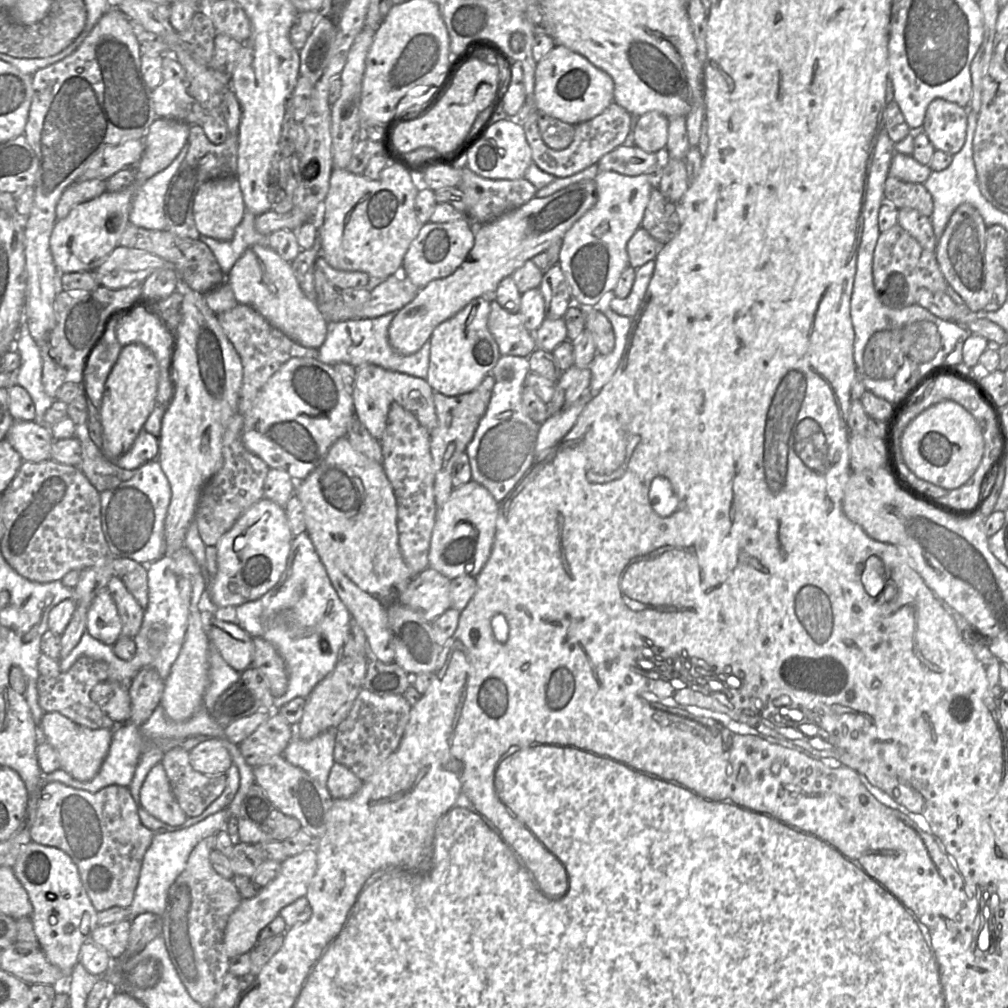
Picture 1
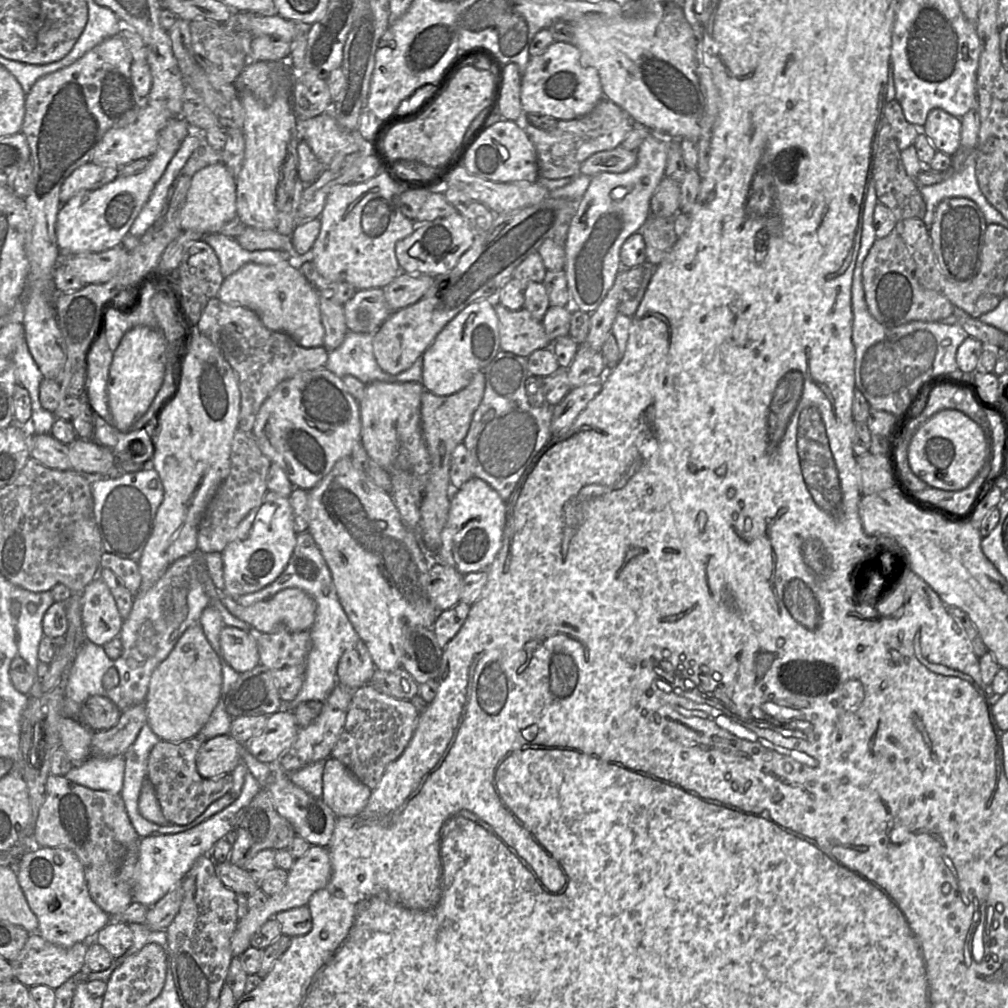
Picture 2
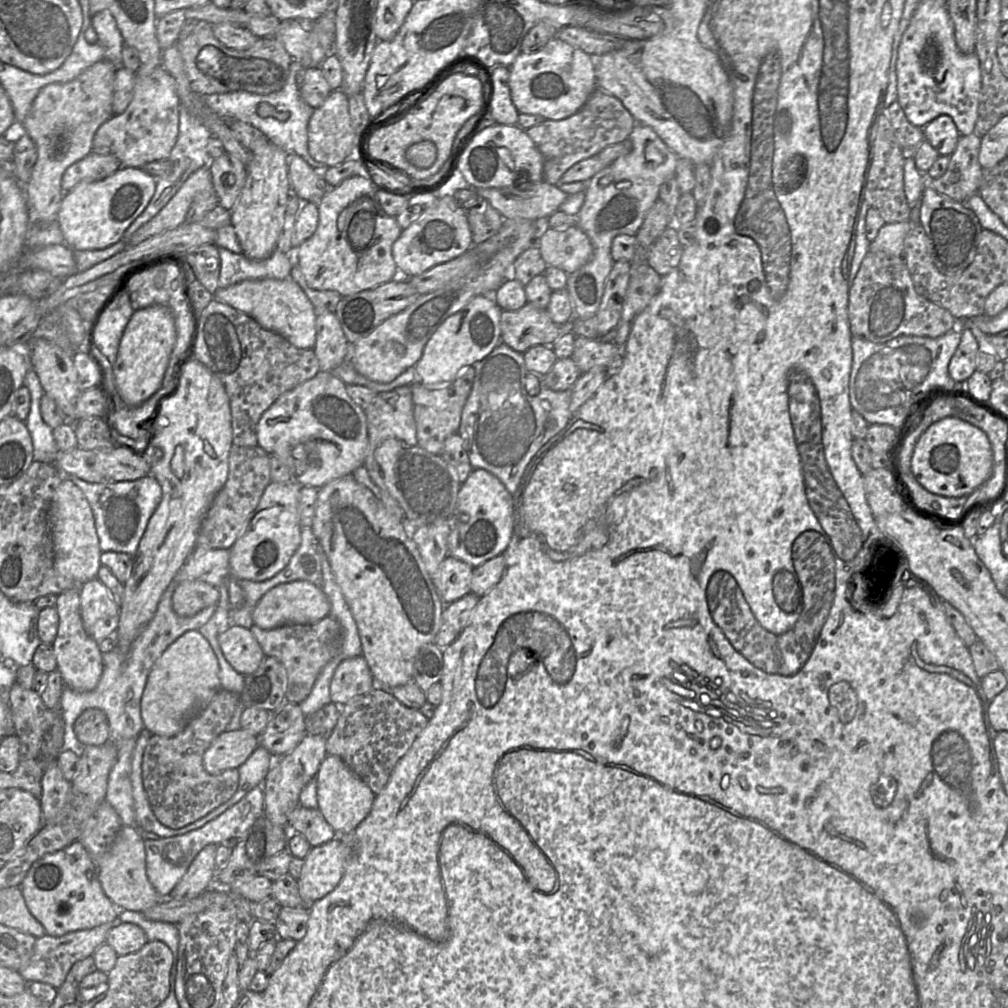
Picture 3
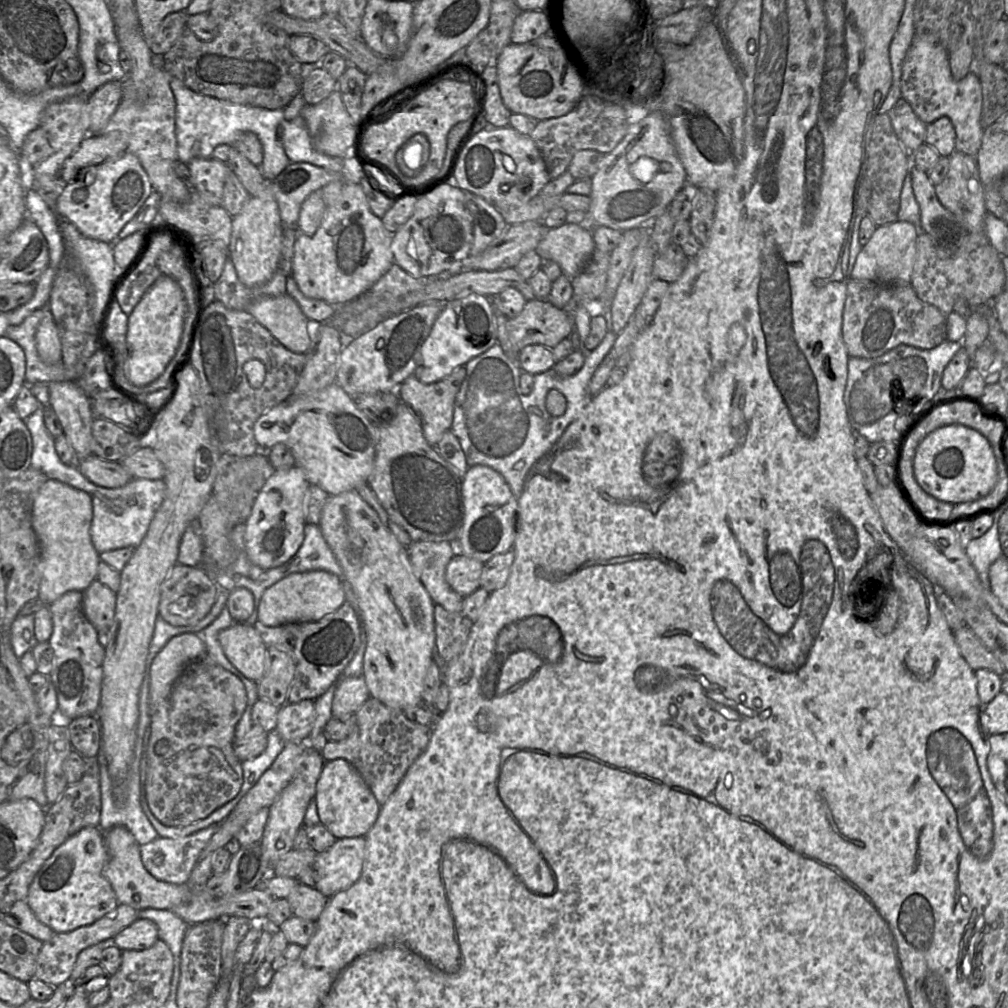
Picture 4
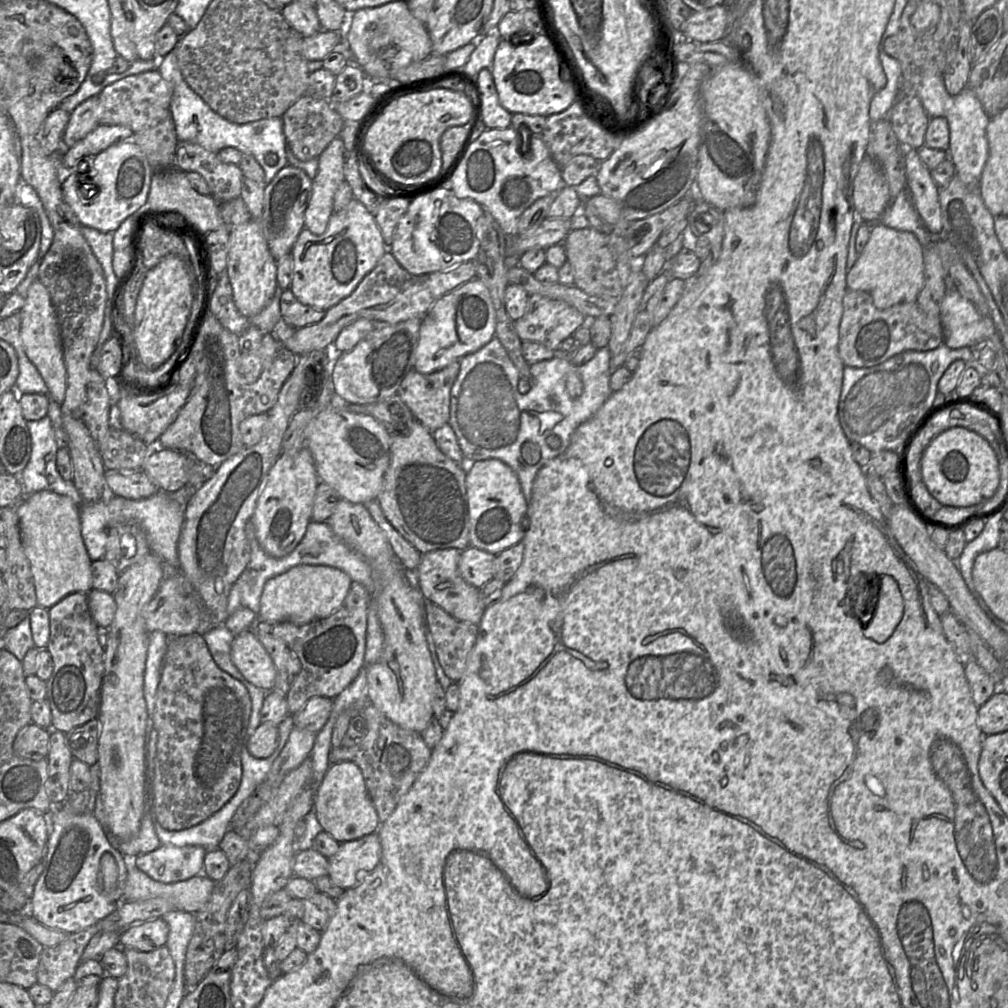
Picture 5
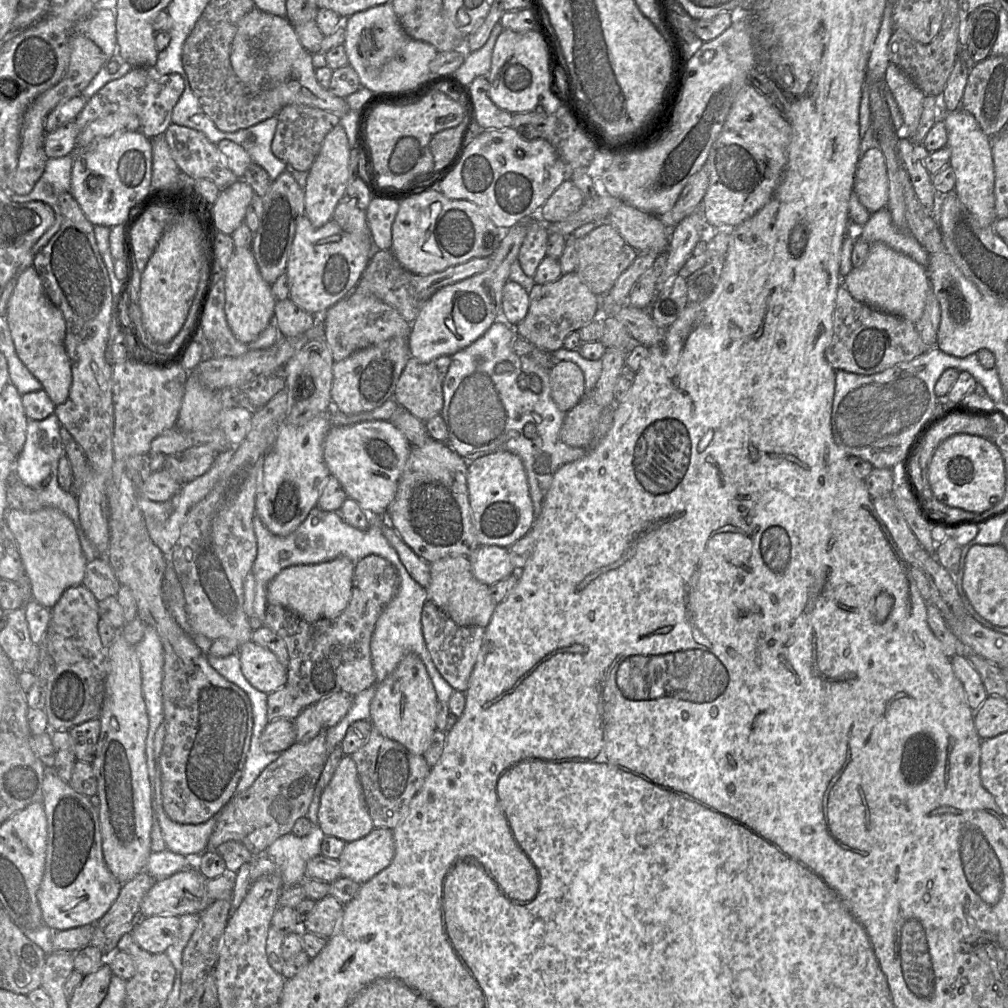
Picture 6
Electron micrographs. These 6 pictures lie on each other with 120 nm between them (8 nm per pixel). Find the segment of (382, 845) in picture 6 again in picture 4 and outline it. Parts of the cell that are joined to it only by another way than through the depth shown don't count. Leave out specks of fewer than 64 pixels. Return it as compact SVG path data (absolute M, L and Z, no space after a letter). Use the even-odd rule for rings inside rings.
M340 838L327 850L317 853L313 863L315 888L327 898L343 891L360 878L366 852L366 839Z

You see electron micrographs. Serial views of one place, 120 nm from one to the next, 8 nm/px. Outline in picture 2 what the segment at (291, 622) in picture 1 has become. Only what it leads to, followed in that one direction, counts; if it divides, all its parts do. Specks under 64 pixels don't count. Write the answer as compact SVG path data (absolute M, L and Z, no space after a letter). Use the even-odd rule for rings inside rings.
M308 531L297 534L296 545L290 560L274 582L257 592L239 596L236 601L241 606L251 606L259 601L267 600L287 588L303 590L315 600L317 605L315 620L309 630L312 648L308 655L302 687L292 701L283 703L282 706L282 708L293 711L302 702L310 700L324 702L327 699L337 684L336 671L342 654L352 647L359 637L339 601L330 570Z

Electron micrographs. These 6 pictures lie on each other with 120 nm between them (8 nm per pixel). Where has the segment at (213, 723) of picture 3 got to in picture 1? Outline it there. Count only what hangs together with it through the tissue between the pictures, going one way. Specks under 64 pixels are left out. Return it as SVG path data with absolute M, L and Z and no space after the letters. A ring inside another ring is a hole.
M180 746L165 752L161 764L173 796L187 817L200 815L226 786L226 773L205 775L197 772L189 762L189 752Z

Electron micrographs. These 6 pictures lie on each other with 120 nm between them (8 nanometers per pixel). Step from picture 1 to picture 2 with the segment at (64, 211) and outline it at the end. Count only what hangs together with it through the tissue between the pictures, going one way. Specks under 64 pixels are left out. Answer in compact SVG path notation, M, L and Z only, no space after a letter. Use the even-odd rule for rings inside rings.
M88 162L77 168L63 183L60 190L61 204L81 191L99 189L118 177L120 169L102 167Z

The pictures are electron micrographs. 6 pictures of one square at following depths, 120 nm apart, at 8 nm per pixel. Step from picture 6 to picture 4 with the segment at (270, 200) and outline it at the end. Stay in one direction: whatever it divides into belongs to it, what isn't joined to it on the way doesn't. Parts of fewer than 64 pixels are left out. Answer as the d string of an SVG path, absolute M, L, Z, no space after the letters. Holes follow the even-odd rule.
M290 163L273 180L273 194L283 227L298 229L299 212L304 200L339 178L339 174L310 163Z

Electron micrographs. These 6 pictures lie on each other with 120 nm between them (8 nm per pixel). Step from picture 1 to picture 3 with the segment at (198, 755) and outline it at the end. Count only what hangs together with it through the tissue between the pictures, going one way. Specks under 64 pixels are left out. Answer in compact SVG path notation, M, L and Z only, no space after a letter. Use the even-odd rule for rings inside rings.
M247 730L224 731L203 755L203 767L211 775L238 769L259 746L259 736Z

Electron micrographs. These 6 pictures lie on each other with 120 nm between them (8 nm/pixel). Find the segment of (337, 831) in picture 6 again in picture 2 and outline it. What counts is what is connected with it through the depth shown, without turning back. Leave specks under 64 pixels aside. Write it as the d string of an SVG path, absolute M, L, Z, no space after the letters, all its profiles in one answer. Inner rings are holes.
M328 757L322 774L323 802L336 817L359 814L367 805L371 790L339 760Z

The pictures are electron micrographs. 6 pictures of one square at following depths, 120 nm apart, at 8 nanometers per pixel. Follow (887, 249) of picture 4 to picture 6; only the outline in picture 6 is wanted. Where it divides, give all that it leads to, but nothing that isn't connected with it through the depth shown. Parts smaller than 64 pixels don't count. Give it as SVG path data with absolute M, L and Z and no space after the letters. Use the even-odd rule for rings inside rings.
M882 242L870 244L865 262L860 267L853 267L843 278L842 285L859 302L912 323L920 320L930 290L926 267Z

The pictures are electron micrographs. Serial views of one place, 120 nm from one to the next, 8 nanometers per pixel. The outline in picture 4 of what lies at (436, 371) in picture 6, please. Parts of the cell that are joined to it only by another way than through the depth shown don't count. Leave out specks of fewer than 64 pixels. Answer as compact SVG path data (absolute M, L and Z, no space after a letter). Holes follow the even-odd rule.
M459 366L450 375L435 383L424 384L415 375L411 375L397 388L400 401L407 404L418 416L424 437L433 447L436 447L443 434L451 429L455 398L465 376L465 366Z

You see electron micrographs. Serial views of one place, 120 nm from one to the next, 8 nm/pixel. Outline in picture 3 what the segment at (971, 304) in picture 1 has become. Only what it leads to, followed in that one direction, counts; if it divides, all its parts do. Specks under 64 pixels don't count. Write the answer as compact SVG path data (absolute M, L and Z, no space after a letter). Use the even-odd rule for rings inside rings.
M926 177L926 184L923 188L922 191L922 196L921 196L921 204L920 204L920 224L923 226L925 233L929 239L930 242L930 254L932 257L932 260L934 262L934 264L936 265L937 269L945 274L945 275L956 275L956 274L960 274L961 272L963 272L974 260L974 257L976 255L976 251L977 251L977 245L978 245L978 240L979 240L979 234L981 232L981 230L983 229L979 223L979 220L977 218L977 216L975 215L975 213L967 206L966 203L962 203L962 202L957 202L953 199L951 199L950 197L939 193L938 191L936 191L933 187L931 187L930 185L928 185L928 179Z

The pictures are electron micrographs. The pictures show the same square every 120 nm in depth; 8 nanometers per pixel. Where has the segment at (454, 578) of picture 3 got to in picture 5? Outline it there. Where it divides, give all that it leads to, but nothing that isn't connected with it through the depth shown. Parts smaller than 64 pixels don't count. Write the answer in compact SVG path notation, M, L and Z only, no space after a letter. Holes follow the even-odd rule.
M468 546L461 550L458 570L466 582L481 589L494 578L495 561L496 555Z

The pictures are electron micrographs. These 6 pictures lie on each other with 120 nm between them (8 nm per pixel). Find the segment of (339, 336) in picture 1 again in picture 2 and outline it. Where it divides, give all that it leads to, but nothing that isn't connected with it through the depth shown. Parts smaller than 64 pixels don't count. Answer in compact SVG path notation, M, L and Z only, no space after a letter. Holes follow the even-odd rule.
M347 331L342 344L328 352L325 368L342 378L352 375L364 384L373 381L388 383L421 382L423 358L399 374L384 372L378 365L373 353L374 333L362 334Z

